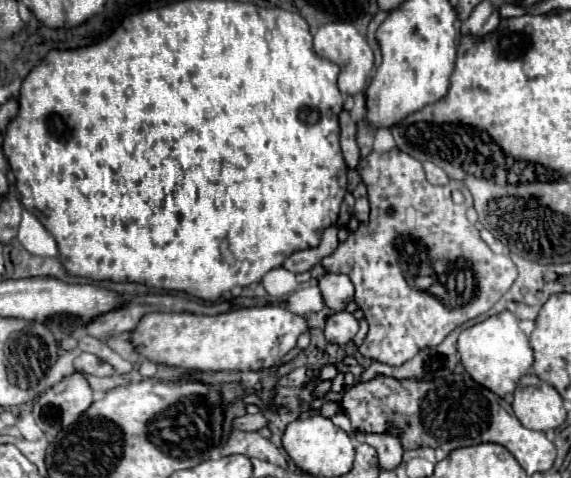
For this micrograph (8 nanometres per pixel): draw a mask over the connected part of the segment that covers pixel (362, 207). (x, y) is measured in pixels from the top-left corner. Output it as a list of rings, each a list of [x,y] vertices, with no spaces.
[[[366,197],[356,199],[356,207],[354,207],[354,215],[358,221],[368,221],[368,213],[370,213],[370,205]]]

